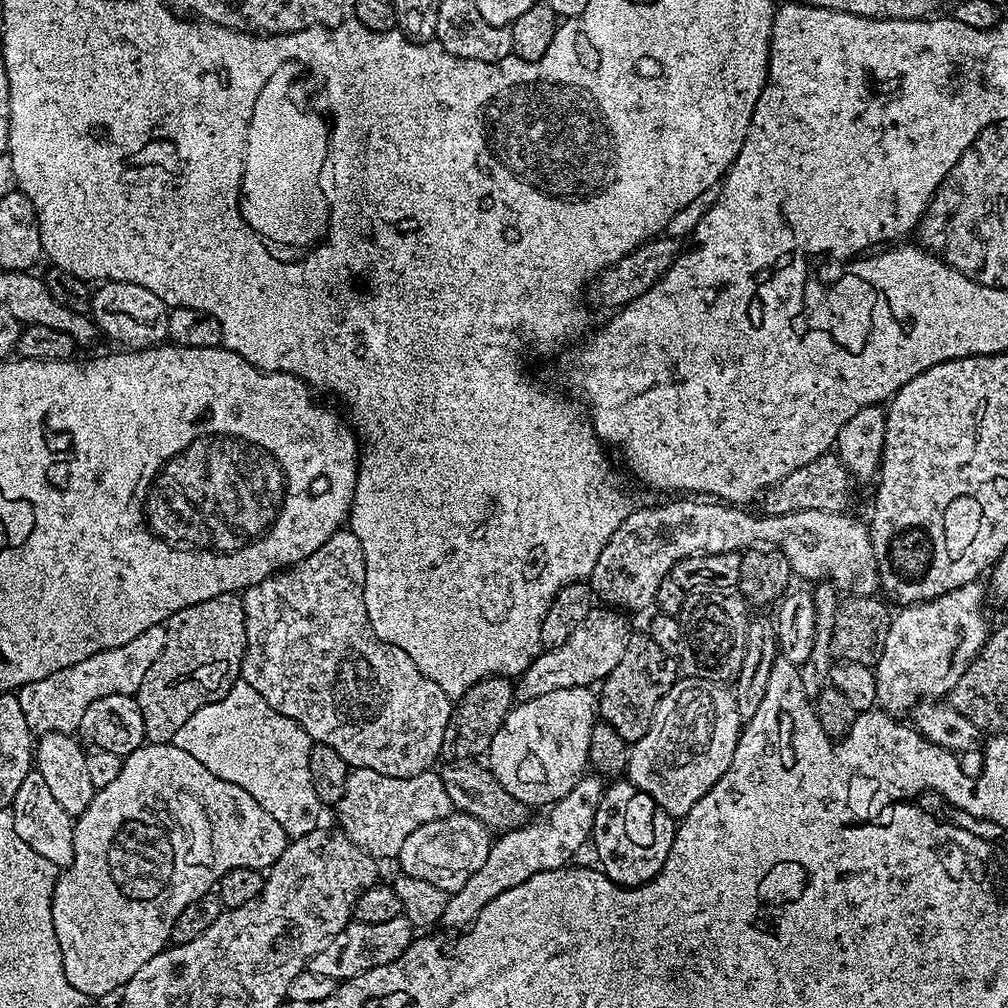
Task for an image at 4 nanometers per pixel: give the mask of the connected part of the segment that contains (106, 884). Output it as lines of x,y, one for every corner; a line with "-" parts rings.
147,742
141,744
138,750
134,750
129,756
124,757
124,765
118,778
114,778
114,782
110,782
110,786
97,788
96,796
90,802
90,806
74,820
74,858
70,862
70,866
59,873
56,889
52,895
54,934
58,934
58,946
62,950
62,964
66,980
86,998
108,996
112,991
115,993
117,990
123,989
124,985
130,982
130,978
134,978
134,974
138,974
138,970
142,970
142,966
146,966
146,962
150,962
150,958
154,958
154,954
169,947
174,922
178,922
182,910
186,910
186,906
190,906
190,902
213,891
219,885
221,878
230,870
235,868
267,870
271,868
272,863
284,853
288,843
290,843
290,838
282,830
282,826
278,822
274,822
274,818
270,814
266,814
266,810
262,810
262,806
258,802
254,802
254,798
250,798
250,794
246,794
246,790
242,790
242,786
234,786
234,782
226,782
222,778
210,774
210,770
206,770
206,766
202,766
202,762
198,762
198,758
194,758
194,754
186,754
186,750
182,750
177,744
150,744

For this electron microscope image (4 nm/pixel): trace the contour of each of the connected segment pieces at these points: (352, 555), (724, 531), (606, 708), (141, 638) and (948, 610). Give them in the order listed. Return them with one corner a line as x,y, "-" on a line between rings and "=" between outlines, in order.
350,530
336,532
322,546
310,554
310,558
299,560
297,564
291,565
287,570
281,570
258,582
254,586
245,588
242,595
244,598
244,609
246,610
246,646
244,661
240,663
240,680
245,684
254,686
262,694
262,698
276,712
281,712
286,718
290,718
295,724
301,724
306,730
306,734
317,744
325,744
338,754
352,768
365,768
374,770
383,776
393,776
394,778
406,778
407,776
417,776
429,771
433,767
435,760
441,759
440,747
442,738
446,734
446,722
450,722
452,713
453,697
446,695
442,686
438,682
430,682
418,666
406,654
406,650
398,650
398,646
382,642
374,634
370,626
370,618
366,614
366,602
364,601
364,583
366,582
366,562
362,554
362,542
=
674,498
672,502
662,504
660,506
654,506
652,508
640,508
638,510
633,509
629,511
627,518
625,518
618,530
611,535
611,538
605,541
605,544
602,548
602,553
598,556
597,562
594,564
594,570
591,571
591,574
588,579
588,583
592,587
593,595
607,607
613,607
617,610
624,612
638,612
640,610
649,608
655,603
658,586
661,585
662,581
668,575
671,575
672,568
678,562
684,560
687,557
692,556
702,556
706,553
732,553
732,552
745,552
753,547
767,546
773,547
780,551
787,561
790,562
793,575
796,575
799,579
800,577
806,580
812,580
811,582
822,582
827,580
829,583
835,585
835,587
844,594
851,594
853,596
876,596
878,589
880,588
880,575
878,574
878,562
874,558
874,546
872,545
872,533
870,531
869,525
864,524
860,520
855,520
852,517
852,514
849,513
840,513
840,512
830,512
822,510
802,510
795,511
794,514
778,515
778,516
763,516
757,514
754,516
746,511
747,509
729,505
724,502
717,502
714,500
705,500
702,498
=
646,634
629,635
628,645
618,658
618,666
610,670
610,674
598,688
598,716
601,721
614,730
618,730
623,740
635,742
641,740
650,730
652,719
660,699
672,689
678,679
677,661
658,642
654,642
=
164,624
150,626
136,638
130,638
126,646
114,646
110,650
102,650
98,654
90,654
83,662
74,662
74,666
59,668
55,674
38,678
38,682
22,684
18,689
22,714
26,714
26,722
37,737
48,732
75,733
82,722
82,714
86,714
86,706
98,698
106,698
110,694
126,694
135,696
142,686
142,678
146,678
146,670
154,666
154,661
168,641
168,629
=
977,582
967,584
966,586
958,586
958,590
950,590
946,594
942,594
933,600
927,600
921,604
909,604
899,609
900,613
891,617
888,625
888,633
886,634
886,646
882,646
882,658
878,658
878,662
874,666
876,674
876,702
883,711
889,714
907,713
914,707
919,700
925,698
944,698
951,693
952,688
958,682
958,678
962,678
962,674
966,674
966,670
972,664
973,658
984,649
984,644
987,642
990,635
990,627
988,628
988,620
984,617
984,592
986,596
986,588
983,583

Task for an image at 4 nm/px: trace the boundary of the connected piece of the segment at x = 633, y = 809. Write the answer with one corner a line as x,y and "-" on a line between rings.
616,778
605,787
602,798
596,803
596,813
592,823
591,847
596,847
599,867
615,884
623,884
626,888
637,888
640,884
649,884
660,873
666,858
670,854
670,846
676,837
677,821
650,794
638,790
627,778

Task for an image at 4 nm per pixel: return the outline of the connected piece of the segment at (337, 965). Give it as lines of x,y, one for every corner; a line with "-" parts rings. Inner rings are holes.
403,915
390,922
350,922
342,931
322,946
318,954
314,954
308,962
307,971
314,974
326,974
326,978
334,978
343,982
350,978
358,978
358,974
366,974
366,970
374,970
374,966
386,966
386,962
394,962
412,945
414,929

